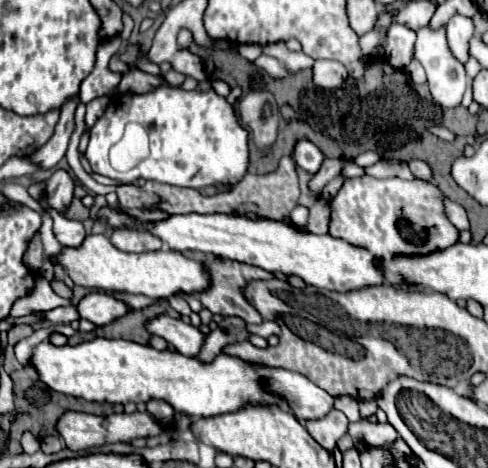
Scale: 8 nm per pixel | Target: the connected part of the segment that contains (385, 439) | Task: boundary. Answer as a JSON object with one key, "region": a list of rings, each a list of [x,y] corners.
{"region":[[[358,420],[354,424],[350,424],[348,434],[354,440],[362,440],[368,446],[384,446],[384,444],[394,444],[400,434],[396,432],[396,428],[390,422],[370,422],[370,420]]]}

